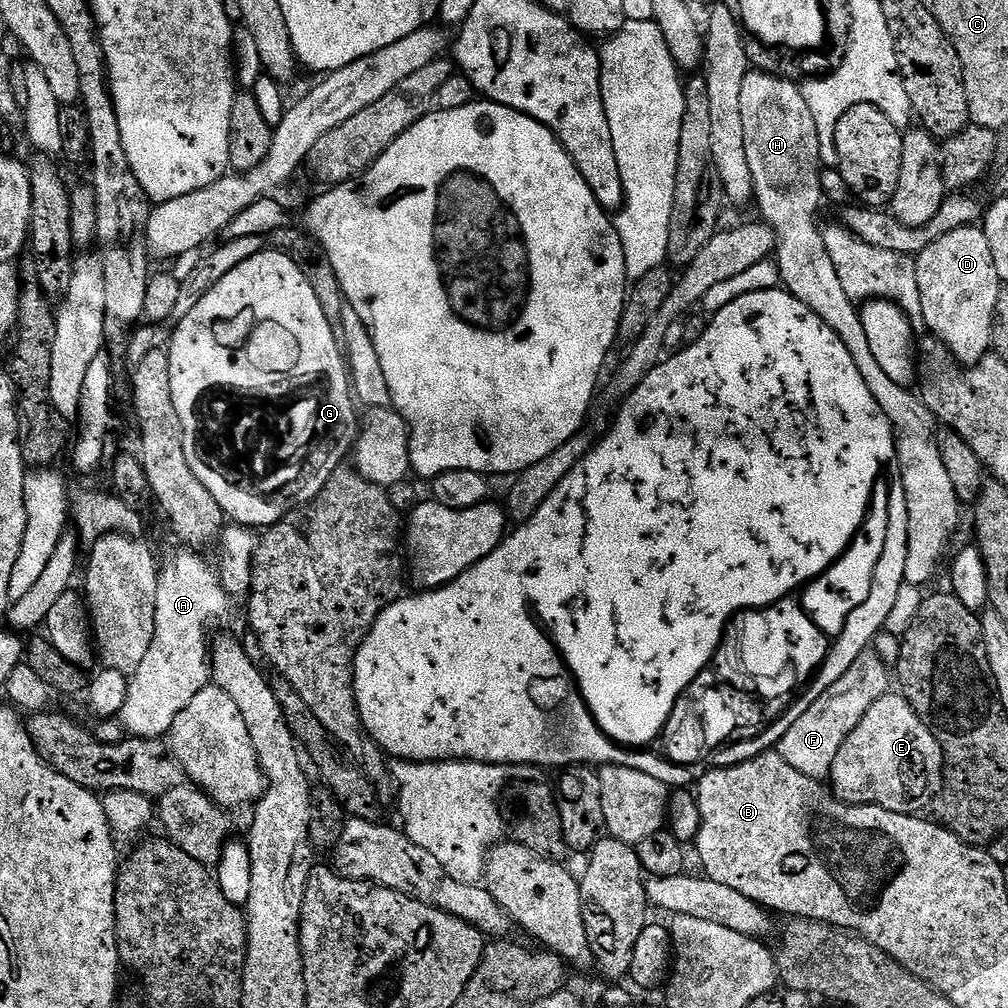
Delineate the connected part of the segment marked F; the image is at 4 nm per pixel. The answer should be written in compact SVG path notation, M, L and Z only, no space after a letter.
M867 650L859 654L854 664L838 682L830 686L820 698L811 704L810 710L790 727L786 736L776 744L777 756L782 757L798 774L806 774L806 778L823 781L831 773L832 763L842 750L842 742L850 738L854 726L866 718L866 710L878 702L878 698L889 695L890 668L875 650Z

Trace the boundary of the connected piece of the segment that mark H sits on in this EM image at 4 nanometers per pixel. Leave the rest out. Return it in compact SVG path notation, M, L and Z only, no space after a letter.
M759 70L749 71L746 82L742 82L742 131L746 134L746 158L750 161L752 188L755 207L760 207L762 220L769 224L777 235L774 263L779 268L779 283L794 297L801 300L850 350L850 358L854 358L854 366L858 366L858 374L862 374L862 382L870 389L870 394L882 406L882 414L886 414L892 423L892 431L896 433L895 467L898 469L898 479L902 482L902 490L906 490L906 510L910 530L906 542L906 584L927 586L936 576L940 563L944 560L944 551L960 524L960 508L962 502L958 494L954 494L954 485L942 462L942 450L938 448L938 421L924 401L915 391L898 386L886 375L870 351L870 341L866 338L866 330L862 326L860 308L857 301L852 300L838 279L838 270L834 270L834 262L830 262L830 254L826 254L826 242L822 224L816 221L820 212L820 204L825 203L824 191L820 174L820 143L818 142L818 126L814 126L814 114L810 114L810 106L806 106L806 98L802 98L800 84L795 80L786 80L782 76L773 76L770 72Z

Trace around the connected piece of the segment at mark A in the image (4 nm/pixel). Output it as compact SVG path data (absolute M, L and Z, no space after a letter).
M237 526L225 527L220 534L220 572L210 561L196 550L180 550L177 556L163 561L159 569L158 598L154 610L154 642L150 642L150 650L146 650L146 658L142 658L142 666L131 673L128 681L126 702L119 714L119 721L129 737L142 740L159 740L167 737L174 726L174 718L190 706L194 694L198 694L210 684L210 635L208 627L215 620L220 620L228 612L232 600L228 596L247 597L252 588L252 560L256 557L258 536L253 529Z

